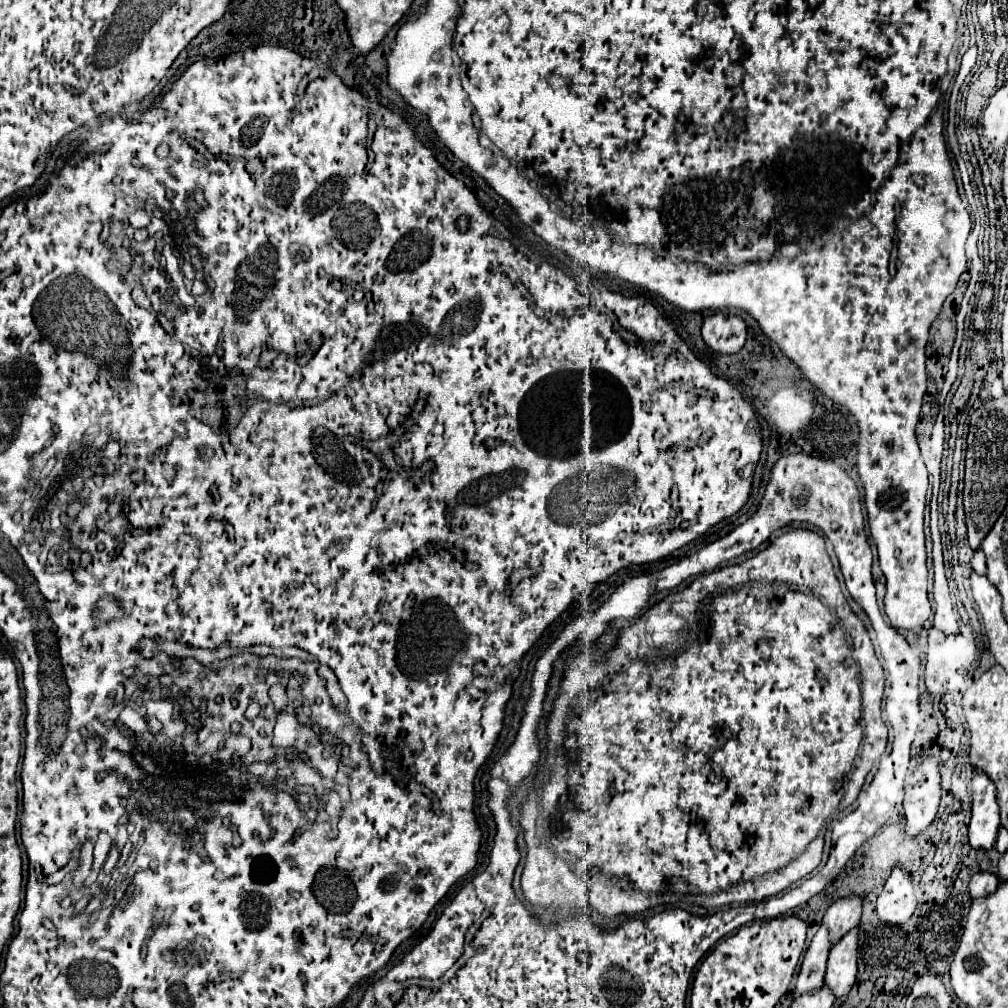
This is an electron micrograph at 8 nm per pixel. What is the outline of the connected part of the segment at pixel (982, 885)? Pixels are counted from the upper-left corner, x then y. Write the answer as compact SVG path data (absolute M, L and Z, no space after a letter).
M978 871L972 875L968 889L970 889L970 897L984 897L996 891L996 887L1000 885L1000 879L994 873L988 871Z

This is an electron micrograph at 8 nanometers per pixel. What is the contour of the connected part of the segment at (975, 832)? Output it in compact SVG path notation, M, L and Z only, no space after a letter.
M982 771L972 777L972 819L968 825L968 843L972 849L992 849L998 837L1000 813L996 803L996 785Z

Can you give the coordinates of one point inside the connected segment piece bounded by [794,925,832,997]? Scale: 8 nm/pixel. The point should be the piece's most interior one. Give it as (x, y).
(811, 976)

